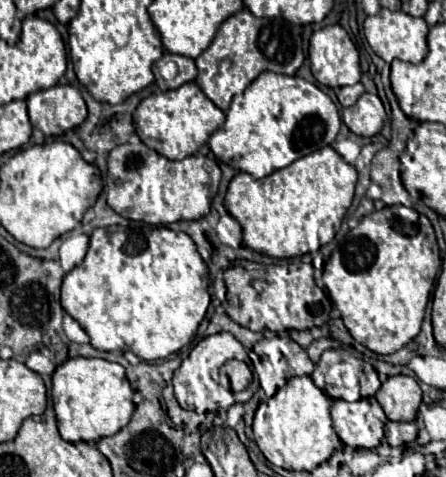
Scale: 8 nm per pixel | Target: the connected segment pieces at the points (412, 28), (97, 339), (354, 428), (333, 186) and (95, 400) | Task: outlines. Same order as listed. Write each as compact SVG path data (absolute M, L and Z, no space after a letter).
M382 8L376 16L368 16L364 22L364 34L366 34L366 40L372 46L372 50L386 62L400 58L400 60L418 64L424 60L424 56L428 52L428 44L426 44L428 24L424 22L424 18L412 18L410 14L404 14L400 10L390 12L390 10Z
M96 228L90 234L90 248L84 262L64 276L62 308L86 330L92 348L100 352L130 350L150 362L168 358L192 340L210 304L208 284L208 268L186 232L152 228L144 236L134 236L132 232L108 234L104 228Z
M374 396L356 402L332 402L334 430L350 448L376 448L384 438L386 415Z
M324 146L322 150L316 150L314 154L308 154L306 158L300 158L262 180L256 180L246 172L238 172L228 186L224 206L240 222L244 232L244 244L248 248L268 254L272 258L292 259L308 252L316 252L320 246L328 244L334 238L334 234L340 230L344 214L352 204L356 178L358 174L354 166L344 162L344 158L334 148Z
M70 358L52 376L52 402L60 436L66 442L96 442L122 430L134 412L132 388L124 368L102 358Z

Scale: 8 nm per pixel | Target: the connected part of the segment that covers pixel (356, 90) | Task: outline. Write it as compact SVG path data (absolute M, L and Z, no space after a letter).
M360 82L352 84L352 86L342 86L336 90L336 98L342 106L352 106L362 94L364 94L364 86Z

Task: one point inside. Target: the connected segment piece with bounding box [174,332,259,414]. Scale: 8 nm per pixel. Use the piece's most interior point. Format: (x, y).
(196, 384)

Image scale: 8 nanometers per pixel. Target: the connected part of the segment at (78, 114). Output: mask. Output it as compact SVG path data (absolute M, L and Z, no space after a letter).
M64 84L38 90L28 96L28 116L34 128L46 136L60 136L86 120L86 102L78 88Z

